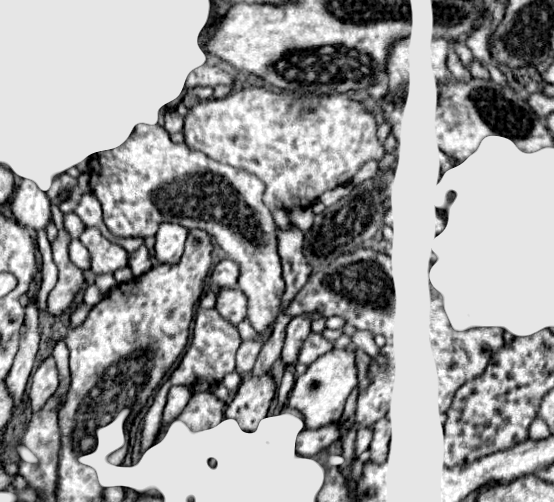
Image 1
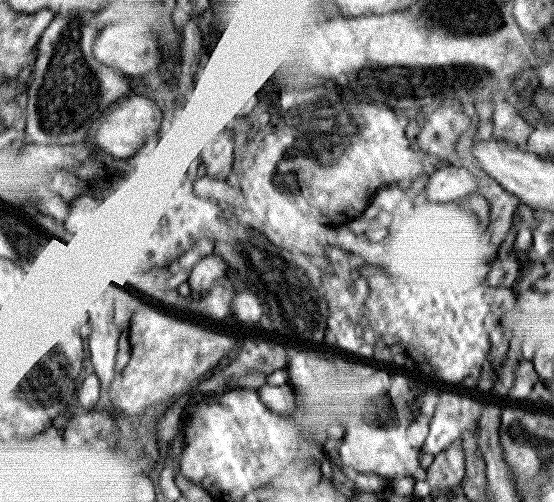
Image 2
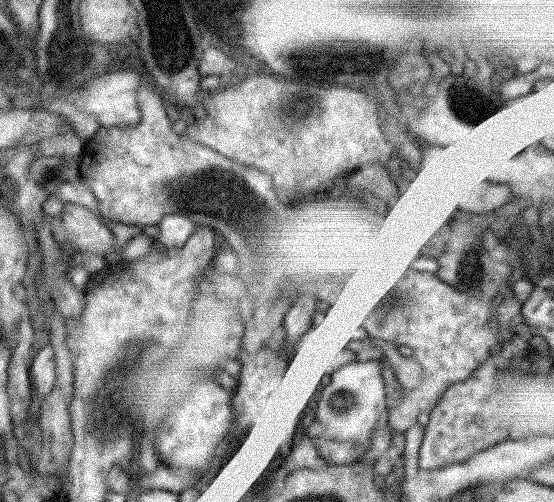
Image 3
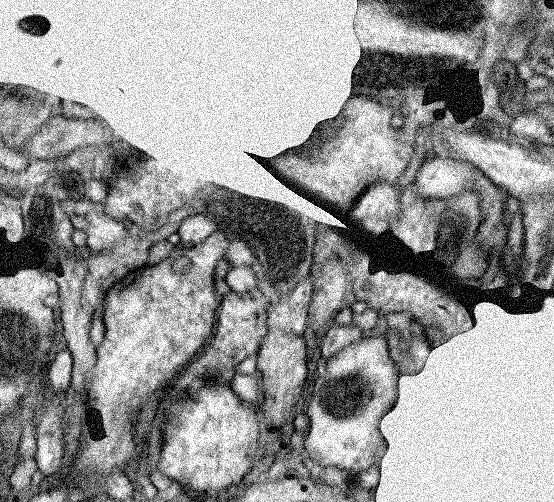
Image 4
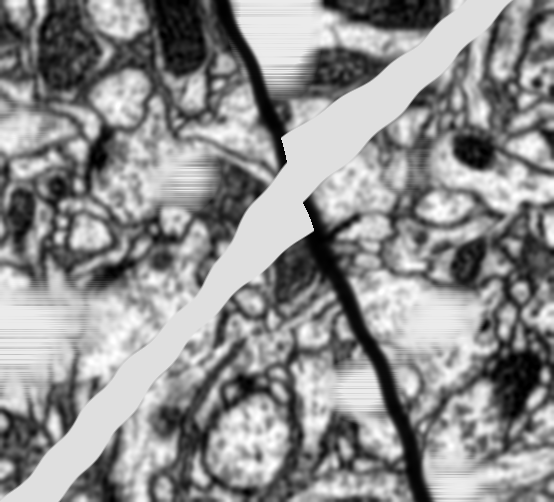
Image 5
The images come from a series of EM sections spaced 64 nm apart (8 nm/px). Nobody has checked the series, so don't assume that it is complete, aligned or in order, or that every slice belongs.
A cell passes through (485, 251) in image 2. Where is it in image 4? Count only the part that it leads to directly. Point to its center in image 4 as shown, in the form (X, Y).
(492, 201)

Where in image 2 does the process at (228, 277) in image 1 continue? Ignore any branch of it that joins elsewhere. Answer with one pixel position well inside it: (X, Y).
(246, 307)

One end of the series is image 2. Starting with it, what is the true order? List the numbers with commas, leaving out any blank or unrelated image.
2, 4, 5, 3, 1

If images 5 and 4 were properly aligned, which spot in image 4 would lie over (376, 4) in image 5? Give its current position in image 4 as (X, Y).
(411, 5)

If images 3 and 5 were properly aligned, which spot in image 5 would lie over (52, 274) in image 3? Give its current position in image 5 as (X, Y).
(53, 281)

